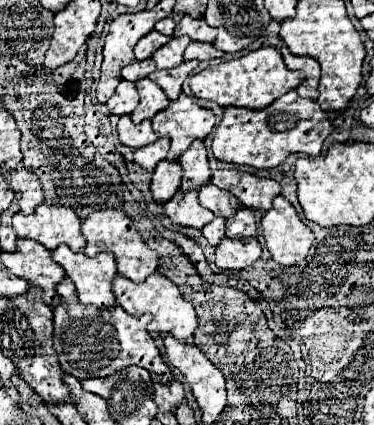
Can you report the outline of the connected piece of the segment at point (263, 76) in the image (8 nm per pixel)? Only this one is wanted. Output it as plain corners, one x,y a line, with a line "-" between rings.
264,46
254,52
248,52
242,58
234,58
234,60
210,66
210,68
202,70
200,74
194,74
190,78
190,90
196,98
214,100
222,108
242,106
242,108
250,108
250,110
262,110
262,108
270,106
270,102
278,100
282,94
298,88
302,80
304,80
304,74
300,74
300,70
298,72
288,70
276,48

